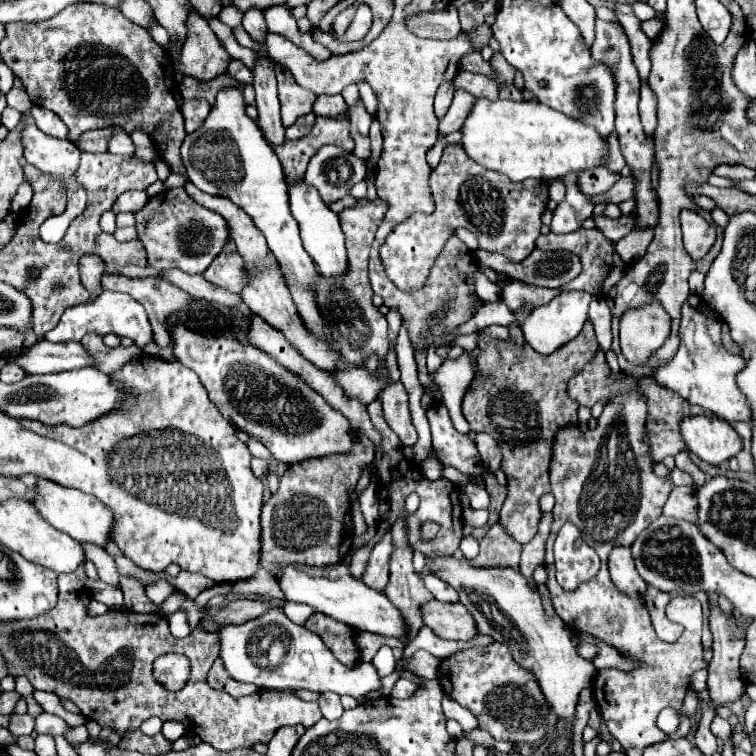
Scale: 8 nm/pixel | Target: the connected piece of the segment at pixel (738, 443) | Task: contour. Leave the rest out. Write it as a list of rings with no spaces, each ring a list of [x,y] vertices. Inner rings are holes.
[[[715,414],[683,418],[681,434],[691,452],[695,452],[707,464],[715,466],[731,460],[743,448],[741,436]]]

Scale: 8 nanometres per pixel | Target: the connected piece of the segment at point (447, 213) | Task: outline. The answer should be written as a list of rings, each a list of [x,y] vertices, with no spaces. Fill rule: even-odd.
[[[449,142],[443,148],[443,156],[439,166],[431,172],[431,190],[435,198],[435,212],[431,216],[411,216],[407,222],[397,224],[385,238],[383,246],[379,248],[379,258],[383,262],[387,278],[401,290],[401,292],[417,292],[427,284],[429,272],[433,262],[439,256],[439,250],[445,246],[447,236],[453,236],[457,228],[467,228],[479,236],[479,246],[489,252],[501,252],[511,260],[525,260],[535,250],[535,240],[539,238],[541,228],[541,214],[549,202],[549,182],[537,180],[535,190],[521,190],[519,184],[511,182],[507,176],[487,170],[475,160],[471,160],[463,146],[457,142]]]

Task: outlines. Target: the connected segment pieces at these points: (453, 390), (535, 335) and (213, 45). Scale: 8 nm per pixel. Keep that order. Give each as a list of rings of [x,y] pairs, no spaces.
[[[465,352],[457,360],[445,360],[439,370],[433,374],[435,384],[439,386],[443,394],[443,404],[447,406],[451,420],[461,434],[469,434],[469,422],[461,414],[461,400],[465,396],[465,390],[469,382],[473,380],[473,364],[471,364],[471,354],[477,356],[477,352]]]
[[[577,290],[561,292],[549,304],[535,308],[525,320],[515,318],[515,324],[521,328],[523,338],[527,340],[527,344],[531,344],[531,348],[535,352],[553,354],[557,348],[561,348],[563,344],[567,344],[581,332],[581,328],[587,320],[589,302],[591,302],[591,294],[587,294],[587,292],[577,292]]]
[[[193,12],[187,20],[187,26],[189,38],[183,44],[175,70],[179,70],[183,76],[193,76],[203,82],[225,74],[231,58],[209,24],[197,12]]]

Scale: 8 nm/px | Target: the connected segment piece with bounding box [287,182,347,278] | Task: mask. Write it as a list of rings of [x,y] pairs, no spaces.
[[[305,182],[287,184],[287,194],[289,194],[289,202],[291,202],[291,214],[299,224],[303,246],[305,246],[307,254],[313,258],[317,272],[327,278],[343,274],[347,268],[347,254],[345,254],[345,236],[339,226],[337,214],[331,212],[327,208],[327,204],[319,198],[319,192],[315,192],[315,188]]]

